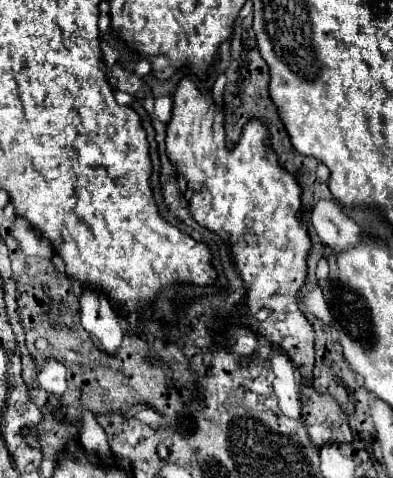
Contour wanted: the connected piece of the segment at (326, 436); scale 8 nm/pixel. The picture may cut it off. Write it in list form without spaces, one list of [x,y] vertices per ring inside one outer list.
[[[306,383],[302,387],[302,397],[306,399],[304,405],[302,405],[302,419],[304,419],[304,425],[310,433],[310,439],[314,443],[314,447],[324,447],[328,443],[350,443],[352,441],[352,431],[348,427],[348,417],[342,413],[342,409],[338,407],[336,399],[330,397],[330,395],[322,395],[318,393],[310,383]]]

